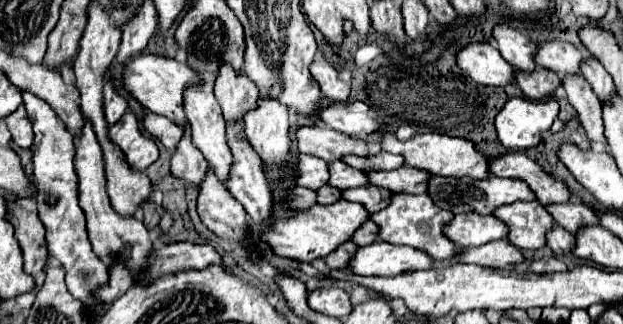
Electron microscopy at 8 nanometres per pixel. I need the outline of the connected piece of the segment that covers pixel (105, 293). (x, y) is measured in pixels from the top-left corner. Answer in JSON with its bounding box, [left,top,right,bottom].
[96,265,136,305]

